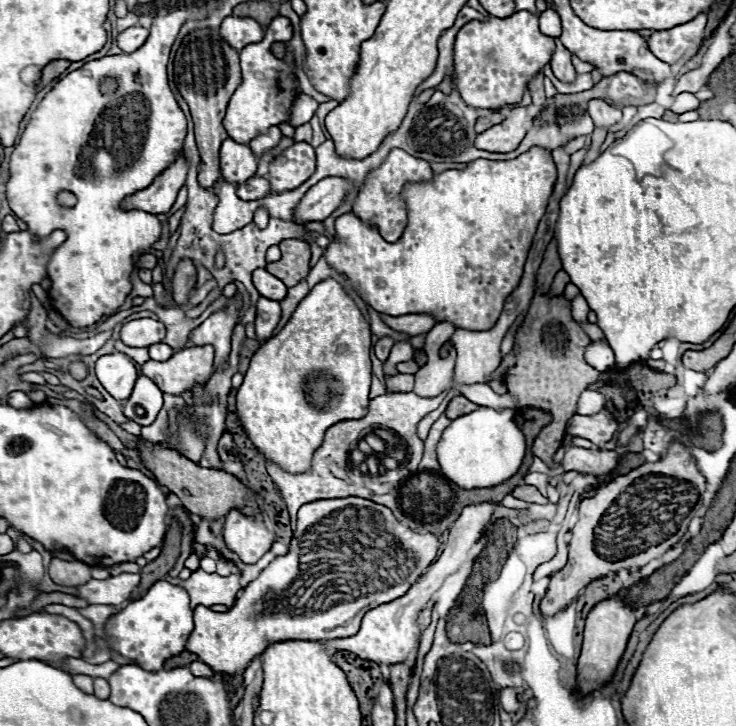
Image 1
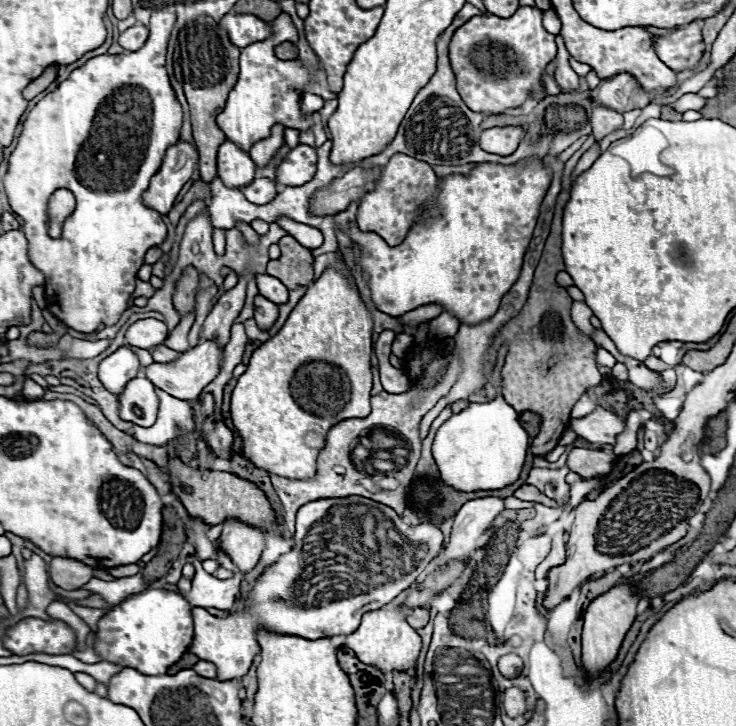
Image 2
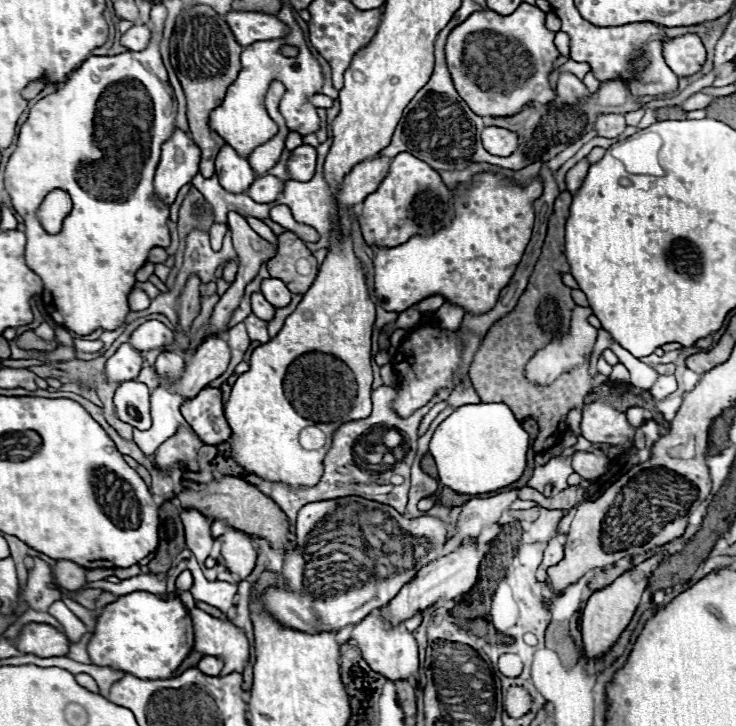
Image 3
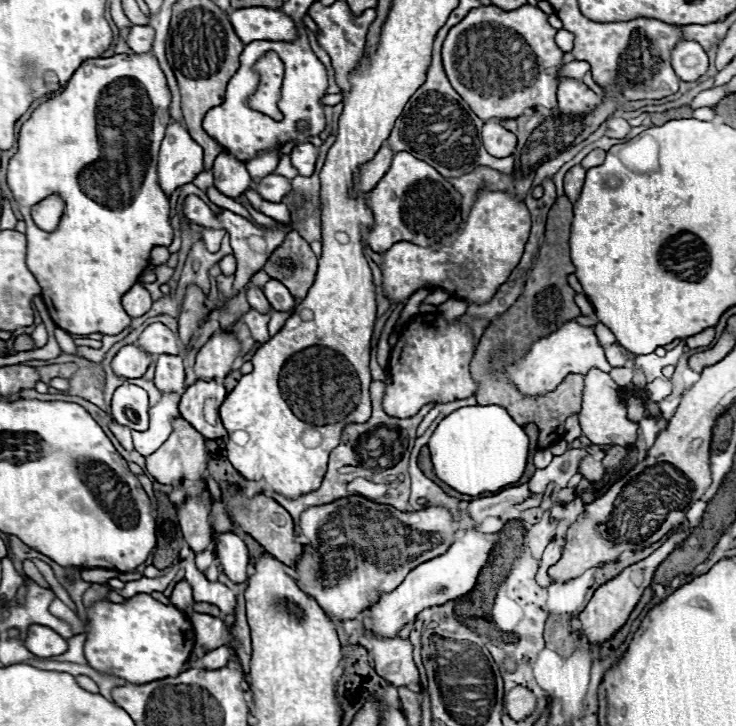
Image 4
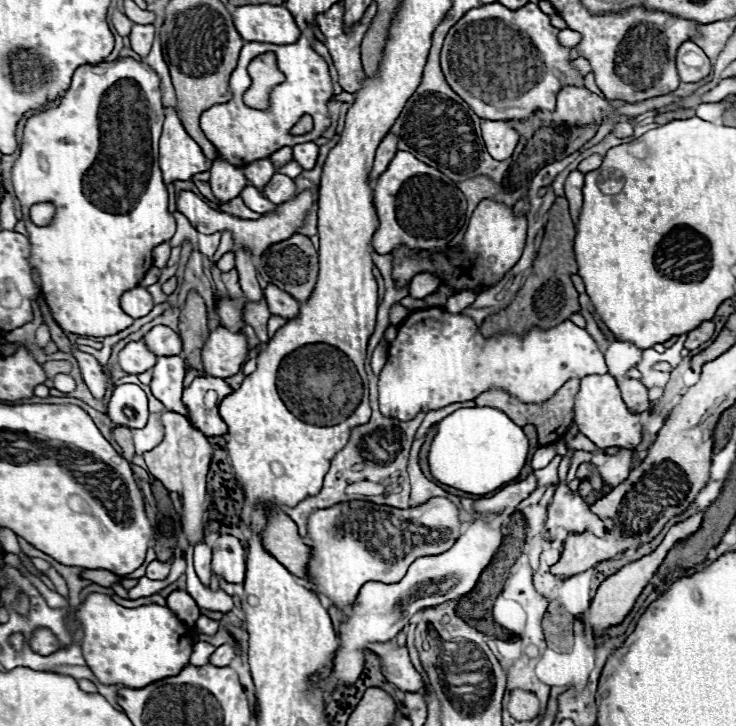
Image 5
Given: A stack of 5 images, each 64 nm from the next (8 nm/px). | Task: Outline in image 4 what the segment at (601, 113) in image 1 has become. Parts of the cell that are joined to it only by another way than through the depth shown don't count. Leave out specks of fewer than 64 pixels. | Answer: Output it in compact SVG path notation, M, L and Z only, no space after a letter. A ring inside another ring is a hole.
M612 116L606 120L606 136L608 138L626 138L628 130L630 130L630 124L624 118Z

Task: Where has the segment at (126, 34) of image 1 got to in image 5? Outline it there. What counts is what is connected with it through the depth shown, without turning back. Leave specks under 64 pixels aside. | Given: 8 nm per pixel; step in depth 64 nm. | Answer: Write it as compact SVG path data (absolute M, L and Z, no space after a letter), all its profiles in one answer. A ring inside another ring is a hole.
M134 24L132 26L130 46L136 54L140 54L142 58L148 56L150 48L152 48L152 40L154 40L154 26L152 24Z

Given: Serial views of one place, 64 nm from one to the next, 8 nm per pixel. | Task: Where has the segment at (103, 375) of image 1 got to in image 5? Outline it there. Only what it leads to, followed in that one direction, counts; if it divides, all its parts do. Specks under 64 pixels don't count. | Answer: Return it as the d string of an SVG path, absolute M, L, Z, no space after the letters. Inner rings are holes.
M140 340L140 342L130 342L130 344L126 344L126 346L120 350L120 354L118 354L118 364L120 364L120 368L122 368L126 374L138 376L138 374L150 370L150 368L156 364L156 358L158 358L158 356L152 354L152 352L146 348L144 340Z

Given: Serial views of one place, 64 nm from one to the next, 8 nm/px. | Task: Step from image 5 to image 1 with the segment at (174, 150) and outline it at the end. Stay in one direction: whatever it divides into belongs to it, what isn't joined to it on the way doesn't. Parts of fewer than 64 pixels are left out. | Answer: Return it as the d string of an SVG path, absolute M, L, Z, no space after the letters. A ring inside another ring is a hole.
M178 156L178 160L164 170L150 188L140 190L120 202L122 210L142 210L150 214L164 214L172 208L178 190L184 186L188 172L188 162L184 156Z

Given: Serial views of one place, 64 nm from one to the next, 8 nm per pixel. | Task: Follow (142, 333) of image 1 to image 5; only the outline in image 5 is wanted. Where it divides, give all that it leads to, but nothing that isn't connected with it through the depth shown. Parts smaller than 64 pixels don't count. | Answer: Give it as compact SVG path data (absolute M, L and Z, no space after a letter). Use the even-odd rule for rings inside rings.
M154 326L144 334L144 342L156 356L176 356L182 352L180 336L168 326Z

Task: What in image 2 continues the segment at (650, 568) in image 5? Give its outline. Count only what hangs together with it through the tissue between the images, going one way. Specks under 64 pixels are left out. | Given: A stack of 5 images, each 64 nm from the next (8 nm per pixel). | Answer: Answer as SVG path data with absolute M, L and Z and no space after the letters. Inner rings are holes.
M620 582L610 592L592 600L592 604L586 608L584 630L582 630L582 670L588 678L598 676L616 660L618 650L622 646L622 640L636 618L638 600L640 600L640 594L636 592L634 582L628 582L628 584Z

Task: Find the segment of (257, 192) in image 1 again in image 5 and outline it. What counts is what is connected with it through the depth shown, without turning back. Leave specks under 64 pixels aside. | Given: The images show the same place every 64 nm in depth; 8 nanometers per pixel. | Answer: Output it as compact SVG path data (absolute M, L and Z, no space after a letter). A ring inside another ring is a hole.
M274 174L270 182L264 186L262 194L274 204L284 204L296 196L296 186L294 186L294 180L290 180L288 176Z

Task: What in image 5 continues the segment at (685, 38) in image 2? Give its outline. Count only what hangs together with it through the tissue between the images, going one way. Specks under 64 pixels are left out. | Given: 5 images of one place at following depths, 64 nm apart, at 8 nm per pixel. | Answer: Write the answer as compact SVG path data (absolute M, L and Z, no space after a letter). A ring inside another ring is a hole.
M690 40L680 44L676 52L676 68L682 82L698 82L712 72L708 56Z

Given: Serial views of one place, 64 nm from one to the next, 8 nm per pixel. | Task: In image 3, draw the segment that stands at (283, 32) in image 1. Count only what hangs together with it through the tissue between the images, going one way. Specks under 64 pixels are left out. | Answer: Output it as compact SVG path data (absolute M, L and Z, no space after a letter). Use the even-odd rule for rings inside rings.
M282 8L280 16L278 16L284 24L290 26L290 32L282 38L276 40L266 40L266 42L254 42L250 46L246 46L242 50L242 70L238 74L238 78L230 84L226 98L222 102L222 106L218 106L212 114L210 114L210 126L224 138L226 144L232 144L232 148L236 148L236 152L240 152L240 156L248 156L252 152L252 148L256 148L256 144L264 144L264 140L270 140L276 134L276 124L274 120L268 116L266 106L264 106L264 96L270 88L270 84L274 80L280 80L286 88L282 100L280 100L280 114L284 116L284 120L288 122L288 128L294 132L300 132L302 136L316 132L320 118L316 114L316 108L312 104L308 104L308 96L318 94L318 90L322 88L322 68L320 64L314 60L314 56L308 52L306 44L304 44L304 36L300 26L296 24L290 8ZM282 44L292 44L298 46L300 54L296 58L284 58L282 54L278 54Z

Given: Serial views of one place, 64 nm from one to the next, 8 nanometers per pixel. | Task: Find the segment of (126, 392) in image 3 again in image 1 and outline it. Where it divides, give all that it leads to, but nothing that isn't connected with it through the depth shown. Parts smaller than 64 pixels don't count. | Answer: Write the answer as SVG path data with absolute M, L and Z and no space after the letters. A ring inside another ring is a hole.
M140 376L134 384L130 398L124 402L124 414L128 416L128 420L140 426L150 426L156 420L162 402L162 392L152 384L152 380Z

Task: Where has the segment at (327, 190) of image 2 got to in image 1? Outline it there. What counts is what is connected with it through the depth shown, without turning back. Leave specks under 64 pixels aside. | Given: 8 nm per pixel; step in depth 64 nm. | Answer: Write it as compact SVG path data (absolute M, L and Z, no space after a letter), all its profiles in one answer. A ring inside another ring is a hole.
M326 178L314 184L294 208L294 218L300 222L322 222L344 200L344 194L352 190L352 184L344 178Z

